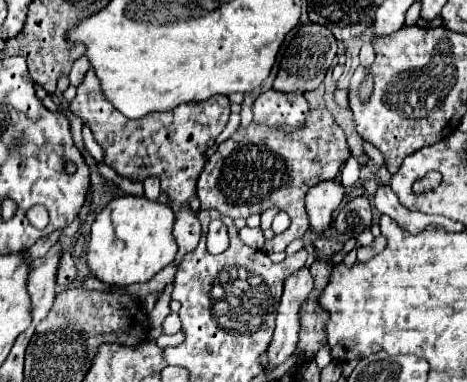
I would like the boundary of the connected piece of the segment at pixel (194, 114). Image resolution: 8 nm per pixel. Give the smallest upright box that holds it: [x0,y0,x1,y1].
[69,69,229,261]

